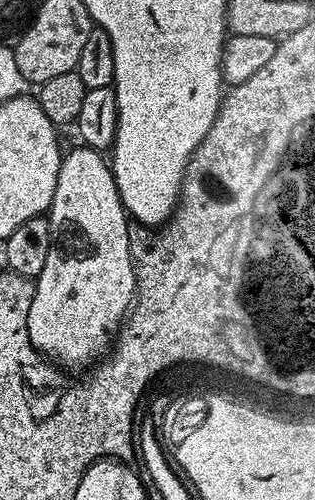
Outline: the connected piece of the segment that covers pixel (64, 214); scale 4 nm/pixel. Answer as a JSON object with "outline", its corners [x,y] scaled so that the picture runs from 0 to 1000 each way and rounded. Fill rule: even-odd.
{"outline":[[[273,290],[248,292],[219,304],[216,310],[210,304],[187,322],[181,370],[168,378],[168,402],[156,416],[156,468],[162,472],[156,506],[143,514],[143,538],[130,538],[130,546],[108,560],[111,584],[105,586],[105,610],[92,610],[92,634],[86,636],[92,678],[102,690],[117,696],[127,710],[146,714],[178,730],[197,730],[216,744],[251,742],[260,734],[276,732],[276,736],[286,736],[292,728],[324,720],[356,700],[359,680],[375,672],[384,656],[394,652],[397,640],[435,596],[435,526],[416,514],[410,432],[378,392],[378,380],[365,368],[365,348],[352,342],[349,324],[317,304],[305,302],[298,294]]]}

